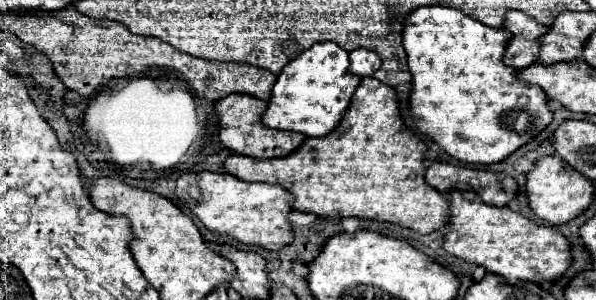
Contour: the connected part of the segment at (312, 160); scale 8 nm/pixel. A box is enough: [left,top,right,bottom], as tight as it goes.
[223,78,449,234]

